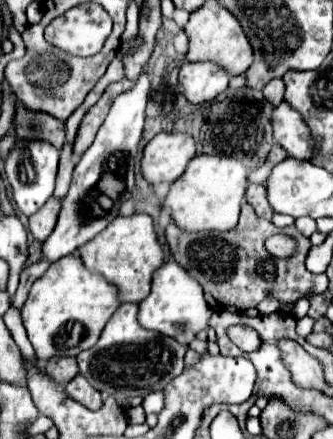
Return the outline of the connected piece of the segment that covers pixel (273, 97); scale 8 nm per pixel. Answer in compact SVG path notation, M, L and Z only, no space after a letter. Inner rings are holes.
M273 79L271 83L267 83L265 89L263 89L263 95L267 97L267 101L271 101L271 105L277 107L283 101L283 95L285 95L283 79Z

